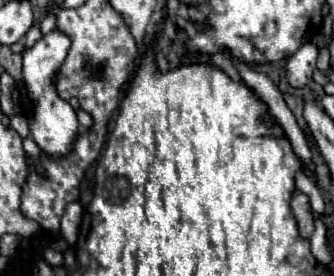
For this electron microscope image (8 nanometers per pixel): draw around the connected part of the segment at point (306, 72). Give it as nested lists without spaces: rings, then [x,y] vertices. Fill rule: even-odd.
[[[312,43],[302,45],[294,55],[290,55],[286,65],[284,65],[288,85],[294,87],[294,89],[306,87],[310,83],[310,79],[312,79],[316,59],[318,59],[318,49]]]

